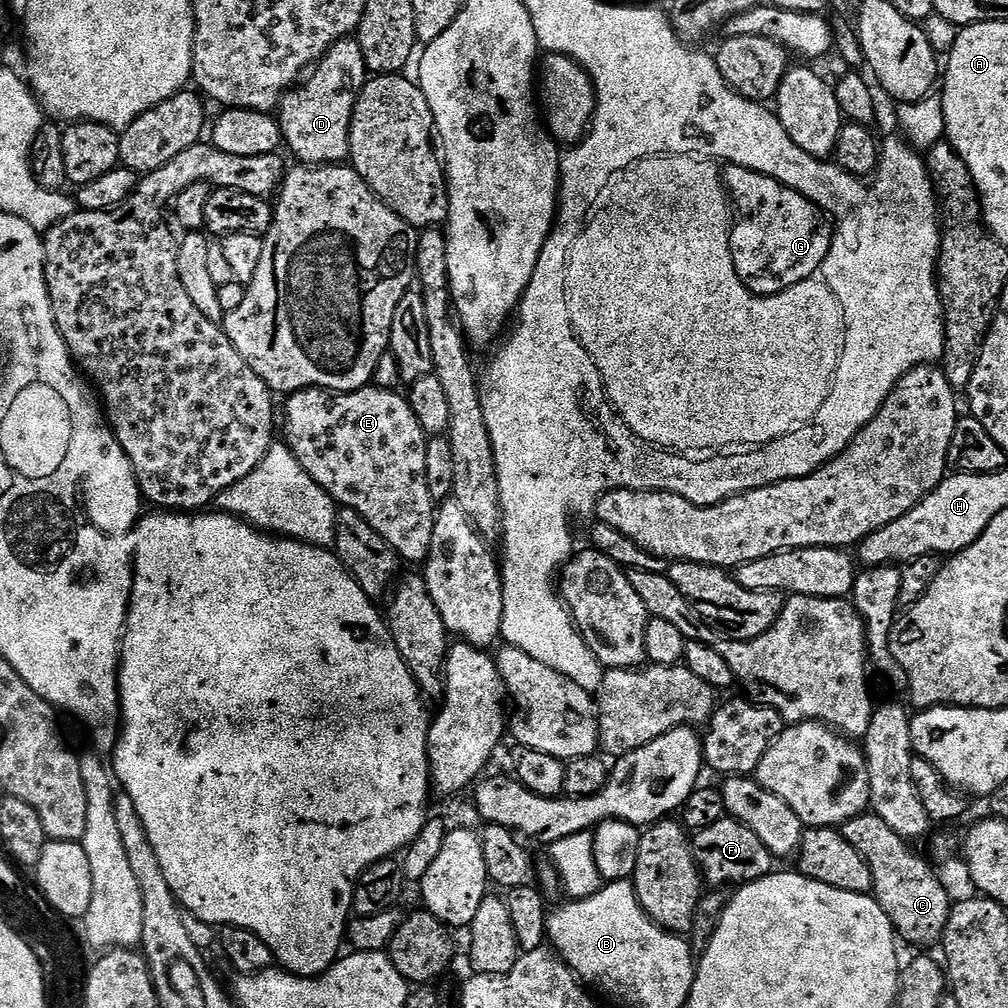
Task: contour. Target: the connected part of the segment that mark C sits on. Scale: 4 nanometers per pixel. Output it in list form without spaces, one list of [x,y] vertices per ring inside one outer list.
[[[869,810],[839,825],[838,830],[846,842],[854,846],[866,858],[872,875],[871,895],[875,896],[878,906],[890,918],[897,937],[908,944],[917,944],[917,949],[928,950],[931,944],[939,945],[944,938],[946,922],[952,913],[953,897],[948,897],[944,884],[932,873],[932,868],[912,852],[913,845],[898,835],[882,818]]]

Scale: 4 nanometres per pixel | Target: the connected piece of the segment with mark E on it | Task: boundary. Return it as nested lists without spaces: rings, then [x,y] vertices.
[[[369,386],[360,388],[356,392],[329,392],[327,388],[303,388],[301,392],[291,393],[285,400],[288,401],[285,402],[284,408],[282,404],[282,424],[284,420],[284,428],[288,434],[286,443],[288,449],[294,454],[294,458],[298,458],[302,470],[306,470],[306,474],[310,474],[310,478],[314,478],[314,482],[318,482],[322,490],[329,492],[337,505],[362,514],[362,518],[366,518],[366,522],[370,522],[370,526],[374,526],[374,530],[378,530],[378,534],[386,538],[386,542],[395,550],[401,561],[423,562],[427,560],[434,538],[437,510],[437,505],[430,498],[430,486],[426,486],[426,446],[429,437],[425,436],[422,426],[418,426],[418,418],[414,418],[414,410],[410,410],[407,399],[399,391],[391,388]]]

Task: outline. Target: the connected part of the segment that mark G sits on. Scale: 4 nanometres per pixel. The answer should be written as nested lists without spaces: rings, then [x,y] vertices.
[[[727,165],[722,172],[725,191],[733,214],[731,257],[740,280],[756,296],[773,296],[810,277],[824,264],[833,244],[835,227],[816,204],[793,188],[746,167]]]

